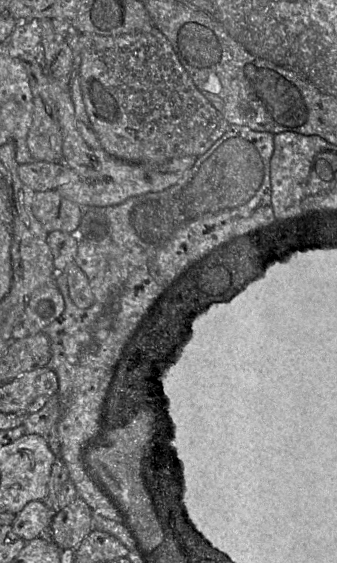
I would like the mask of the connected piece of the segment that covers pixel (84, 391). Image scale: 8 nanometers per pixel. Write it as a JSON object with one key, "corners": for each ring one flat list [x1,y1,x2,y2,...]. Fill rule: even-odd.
{"corners":[[229,124,228,129,223,136,219,138,206,152,196,156,197,158,194,165,174,185,162,191,150,192,140,196,128,198,119,205,104,208,83,208,81,224,77,232,79,237,78,251,74,262,86,274,94,295,94,302,89,308,78,308,70,297,67,275,62,271,56,272,56,283,64,300,64,311,62,315,49,324,43,330,43,332,50,340,51,359,49,366,56,373,58,391,57,394,53,395,39,411,25,417,24,427,25,434,38,434,41,436,44,436,49,432,55,432,57,429,61,449,61,458,68,469,69,479,73,482,78,497,82,498,94,513,118,522,118,515,113,506,84,473,79,462,79,449,82,443,92,436,97,430,99,406,108,387,110,386,114,369,121,355,122,349,154,301,159,297,162,291,187,267,204,257,215,247,224,243,225,241,245,234,253,229,269,225,276,220,271,201,270,160,273,150,274,134,267,131,256,131,248,126]]}

